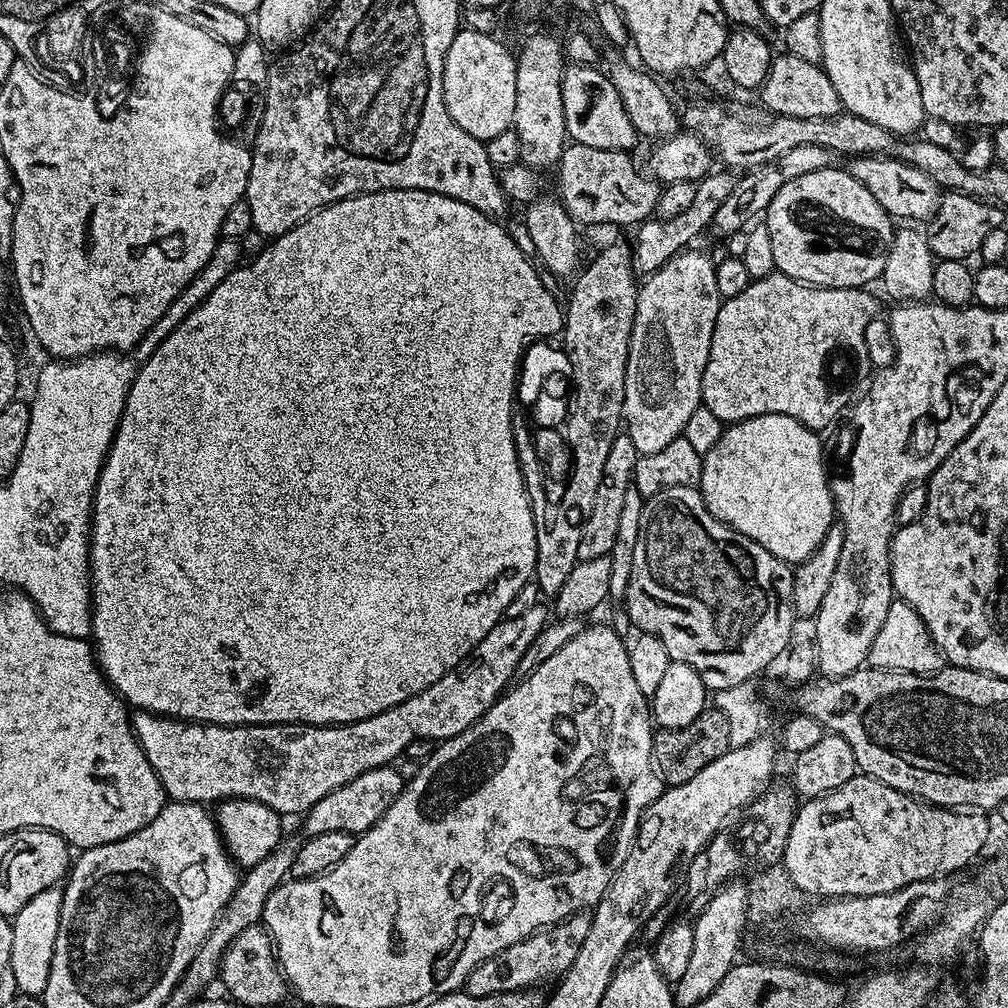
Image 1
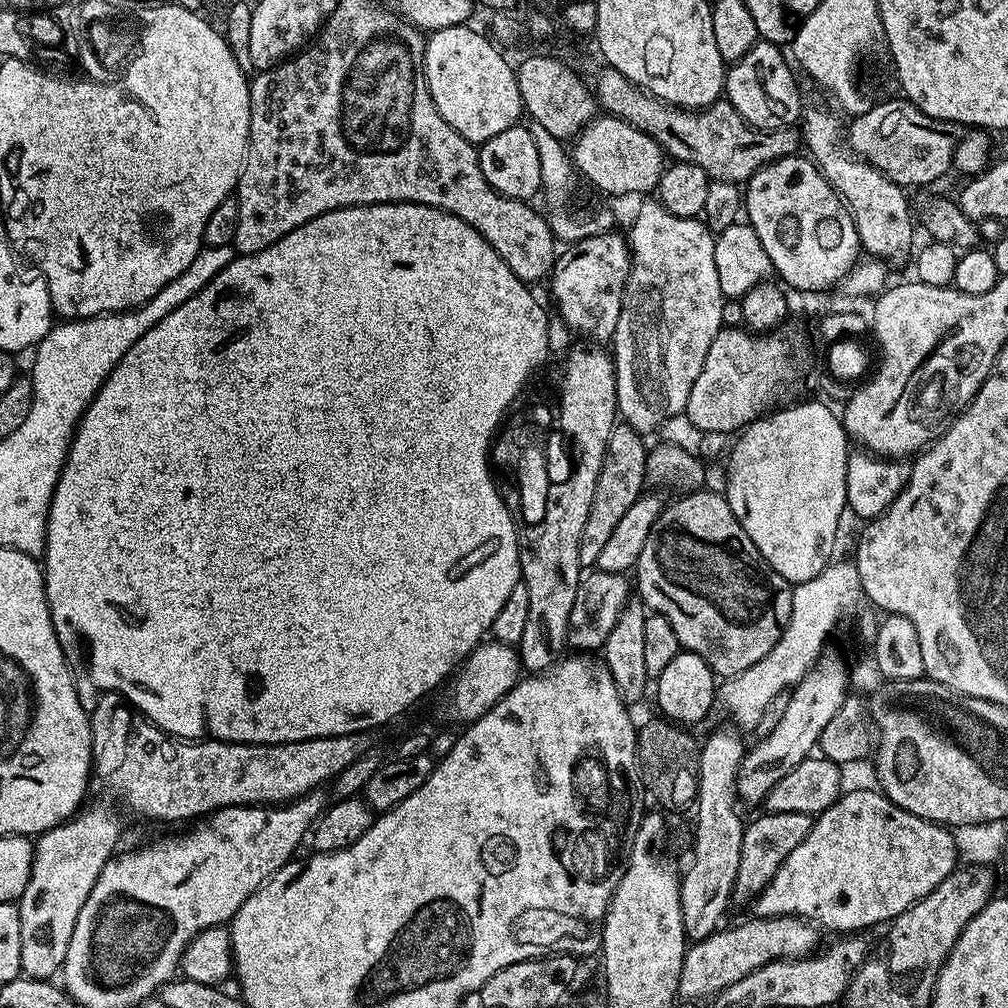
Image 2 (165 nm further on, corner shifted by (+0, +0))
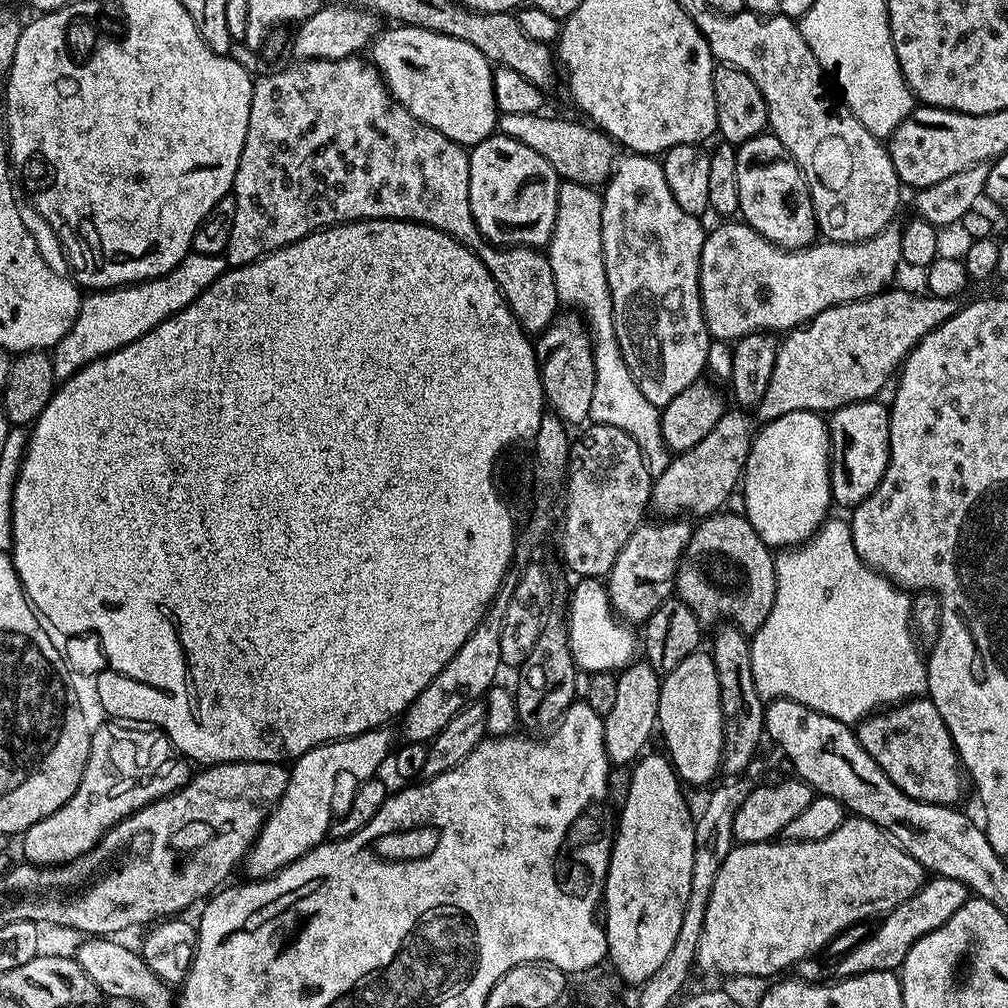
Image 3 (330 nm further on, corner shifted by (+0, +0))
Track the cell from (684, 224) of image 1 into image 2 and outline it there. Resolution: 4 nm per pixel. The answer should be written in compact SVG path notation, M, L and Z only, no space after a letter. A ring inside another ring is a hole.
M616 230L594 233L593 236L584 237L573 243L568 248L569 252L559 257L551 277L552 296L556 299L555 311L565 320L570 332L577 337L585 336L588 342L608 342L618 326L618 318L622 310L622 298L624 287L628 281L628 275L632 273L632 250L628 247L628 241Z

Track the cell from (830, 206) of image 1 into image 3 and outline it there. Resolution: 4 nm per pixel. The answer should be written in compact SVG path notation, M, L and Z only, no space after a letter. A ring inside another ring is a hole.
M761 134L736 148L739 215L758 234L779 248L806 248L817 239L812 195L795 160L777 136Z

